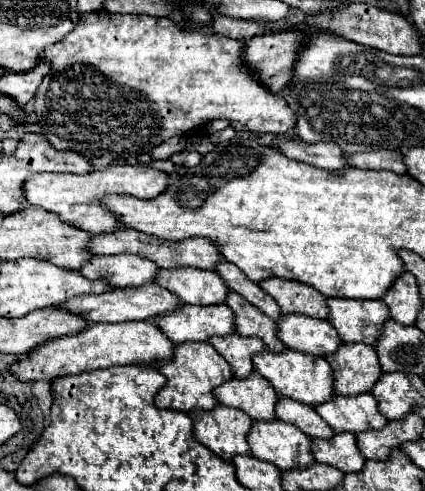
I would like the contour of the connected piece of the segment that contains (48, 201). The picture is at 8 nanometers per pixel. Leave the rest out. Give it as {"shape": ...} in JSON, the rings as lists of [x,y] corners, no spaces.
{"shape":[[[111,165],[105,169],[95,169],[87,175],[37,173],[23,183],[25,199],[29,205],[55,213],[59,219],[63,219],[63,223],[79,227],[81,231],[89,231],[91,235],[101,235],[101,233],[115,231],[117,227],[123,227],[109,211],[103,211],[101,197],[123,193],[139,199],[153,199],[155,195],[163,193],[165,187],[167,187],[167,173],[149,169],[149,167],[139,167],[139,165]]]}

